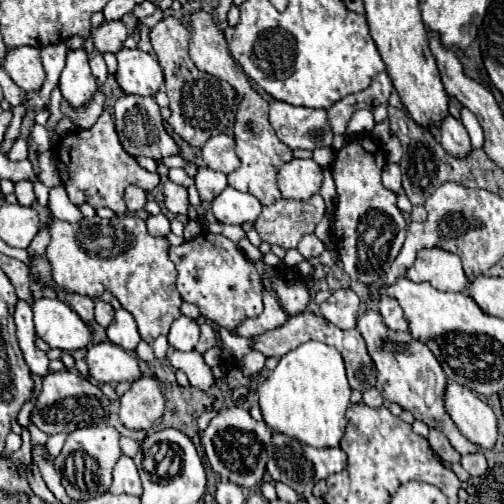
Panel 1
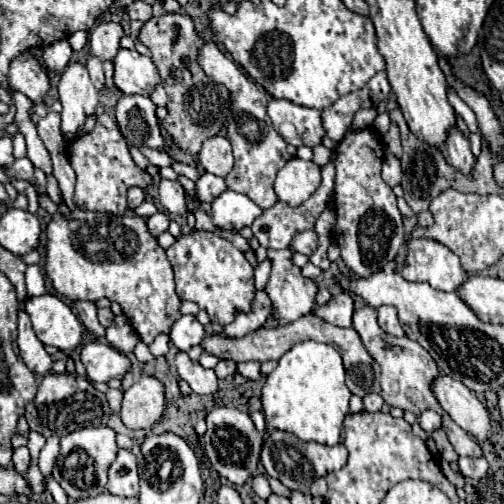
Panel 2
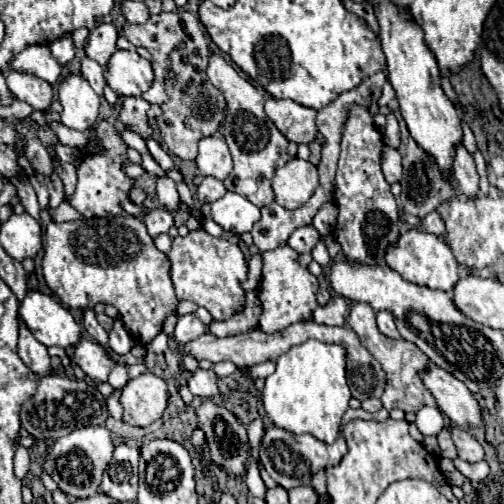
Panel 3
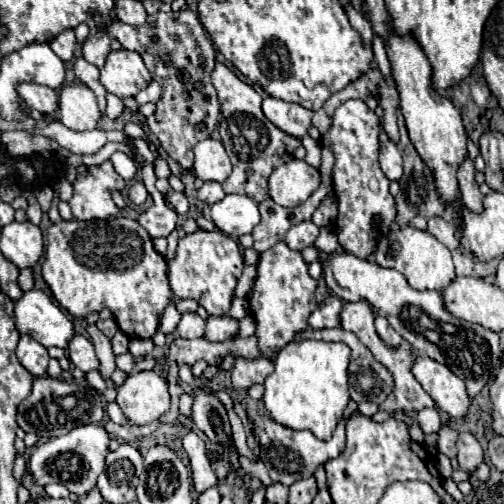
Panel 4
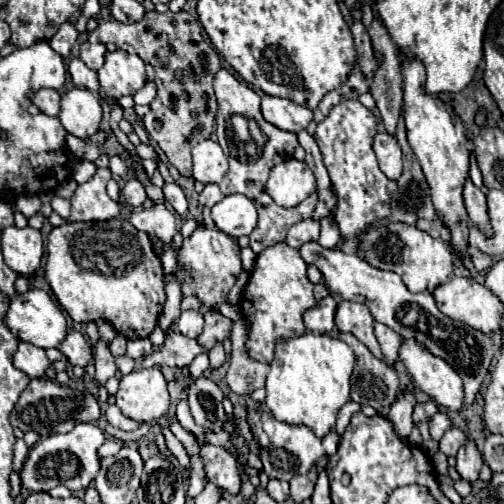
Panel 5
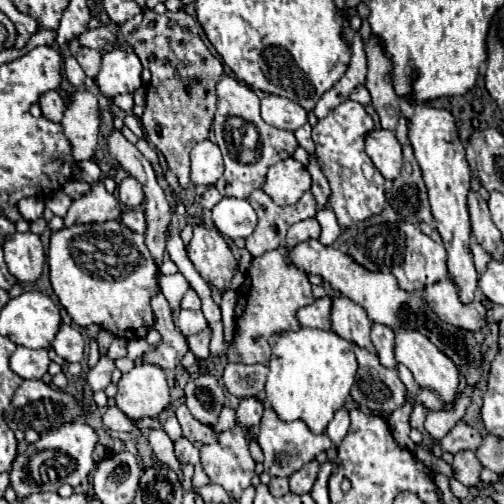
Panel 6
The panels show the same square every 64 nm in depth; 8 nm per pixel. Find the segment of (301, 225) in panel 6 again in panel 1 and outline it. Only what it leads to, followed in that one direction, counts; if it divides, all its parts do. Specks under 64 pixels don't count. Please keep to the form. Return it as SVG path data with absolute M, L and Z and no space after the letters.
M308 234L308 236L304 236L304 240L300 240L298 252L300 252L306 260L310 260L312 256L318 256L318 254L324 252L324 244L322 244L314 234Z

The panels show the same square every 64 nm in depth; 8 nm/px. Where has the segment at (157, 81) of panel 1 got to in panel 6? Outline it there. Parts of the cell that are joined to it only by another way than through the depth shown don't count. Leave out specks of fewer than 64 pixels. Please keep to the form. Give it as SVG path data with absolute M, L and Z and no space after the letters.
M114 48L104 52L102 66L96 76L100 92L108 98L118 94L134 94L142 86L142 62L134 52Z

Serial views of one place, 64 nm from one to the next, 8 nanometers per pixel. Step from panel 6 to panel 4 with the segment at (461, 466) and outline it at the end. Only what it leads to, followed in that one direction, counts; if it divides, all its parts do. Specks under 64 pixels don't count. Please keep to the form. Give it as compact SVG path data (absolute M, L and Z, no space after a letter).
M460 434L456 440L456 448L458 448L458 462L462 470L472 472L484 462L484 450L472 434Z

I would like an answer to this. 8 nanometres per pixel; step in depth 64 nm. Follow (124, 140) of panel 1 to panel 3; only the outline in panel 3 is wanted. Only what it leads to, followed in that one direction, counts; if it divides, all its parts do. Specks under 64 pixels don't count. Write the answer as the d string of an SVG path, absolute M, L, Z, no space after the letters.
M128 96L124 98L122 102L122 108L120 108L120 116L118 120L134 134L138 134L140 138L152 138L154 136L154 130L152 126L148 124L148 108L150 108L150 102L146 102L144 98Z

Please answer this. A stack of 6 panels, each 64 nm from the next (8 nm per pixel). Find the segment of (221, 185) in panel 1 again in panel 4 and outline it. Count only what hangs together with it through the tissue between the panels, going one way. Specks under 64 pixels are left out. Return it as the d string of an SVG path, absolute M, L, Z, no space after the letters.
M208 180L208 182L204 182L204 186L198 190L198 200L200 202L204 202L204 204L214 204L214 202L218 202L218 200L222 200L226 194L224 194L224 190L222 190L222 186L218 184L218 182L212 182L212 180Z

